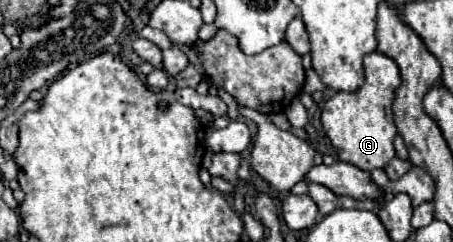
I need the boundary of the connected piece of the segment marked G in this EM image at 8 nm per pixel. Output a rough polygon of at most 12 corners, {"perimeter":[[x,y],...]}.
{"perimeter":[[369,53],[365,85],[323,105],[341,161],[371,173],[395,157],[397,63]]}

